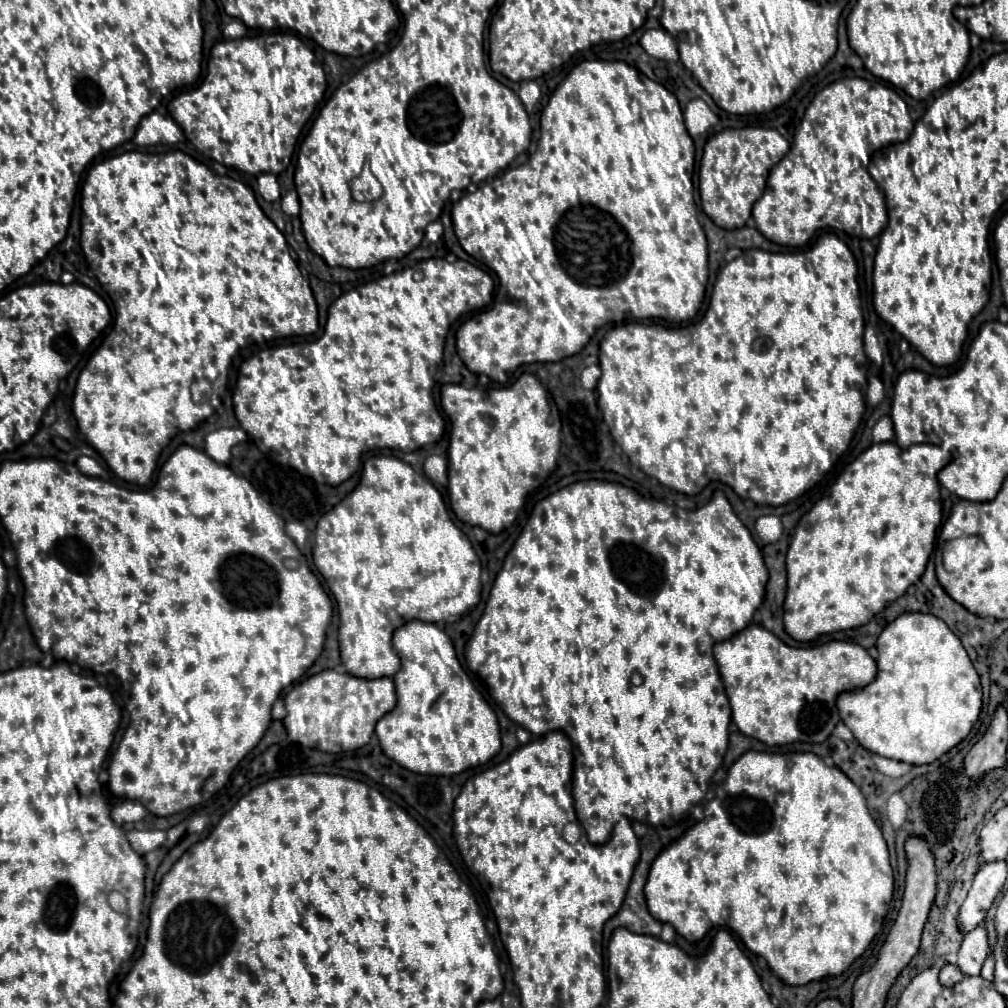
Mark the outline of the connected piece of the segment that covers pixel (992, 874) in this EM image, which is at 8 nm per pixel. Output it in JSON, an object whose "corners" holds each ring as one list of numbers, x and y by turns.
{"corners":[[994,861,986,863,978,869,974,883,968,891,966,901,960,907,958,913,958,929,960,933,970,933,976,929,984,919,994,903,996,895,1004,887,1006,881,1006,863,1004,861]]}

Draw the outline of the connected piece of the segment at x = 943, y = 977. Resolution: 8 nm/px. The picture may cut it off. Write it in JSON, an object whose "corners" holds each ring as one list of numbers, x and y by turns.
{"corners":[[944,965,942,969,940,969,940,983,944,985,944,987,952,987,952,985,956,985,958,981,962,981,964,979,964,975,960,973,960,969,956,967,956,965]]}

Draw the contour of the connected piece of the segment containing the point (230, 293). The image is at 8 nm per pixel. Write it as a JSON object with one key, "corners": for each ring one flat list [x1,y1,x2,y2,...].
{"corners":[[128,151,122,155,106,157,98,163,94,163,88,169,88,175,82,185,82,251,86,261,90,263,96,279,112,297,114,303,114,325,108,333,108,337,102,339,100,347,94,351,86,367,80,371,74,399,72,399,72,411,78,421,80,433,86,437,86,441,104,457,108,467,124,481,146,485,152,479,152,473,156,469,156,461,160,451,168,445,168,441,180,433,194,429,200,421,204,421,214,409,210,403,196,405,192,401,190,385,194,379,208,379,212,383,214,391,226,391,226,379,228,369,232,365,232,359,236,353,252,343,264,345,276,337,290,337,290,335,312,335,318,331,318,309,312,295,312,289,308,281,302,277,296,261,290,257,290,247,284,239,284,235,278,231,278,227,264,215,260,205,256,203,254,191,246,187,244,183,230,179,226,175,216,175,212,169,208,169,204,163,198,163,190,155,182,151,168,151,160,155,152,153,140,153,140,151]]}

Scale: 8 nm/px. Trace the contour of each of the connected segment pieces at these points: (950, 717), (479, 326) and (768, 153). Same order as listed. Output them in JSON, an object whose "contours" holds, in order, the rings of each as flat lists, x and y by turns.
{"contours":[[[930,613,898,615,882,629,876,641,876,649,876,679,862,689,844,691,836,697,840,719,850,727,858,743,872,753,910,765,924,765,936,761,970,733,982,709,980,677,966,649,962,647,960,639,948,629,948,625]],[[580,61,550,95,550,101,540,115,540,125,542,137,538,141,536,153,532,153,526,163,506,169,502,175,496,175,490,183,484,183,474,193,466,193,460,201,454,203,452,209,454,233,462,249,488,265,500,283,492,307,484,313,472,315,458,327,456,349,472,373,484,373,498,383,506,383,506,377,524,363,554,363,578,353,604,323,622,323,626,317,662,317,670,319,672,323,688,321,696,317,708,283,708,245,706,235,696,219,696,205,692,195,694,143,684,129,682,109,672,93,624,61]],[[768,127,722,129,714,133,706,145,698,171,698,189,704,213,724,229,740,229,752,213,752,205,760,199,770,169,788,153,790,143]]]}

